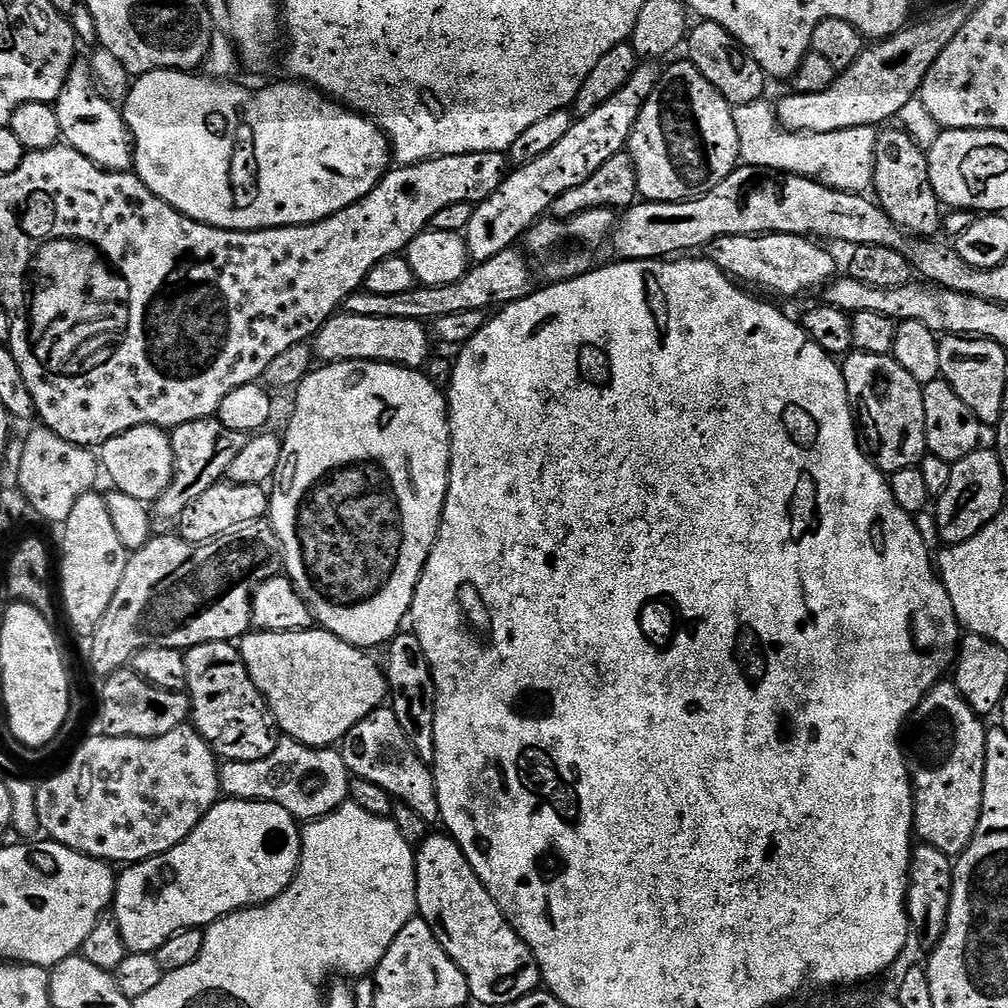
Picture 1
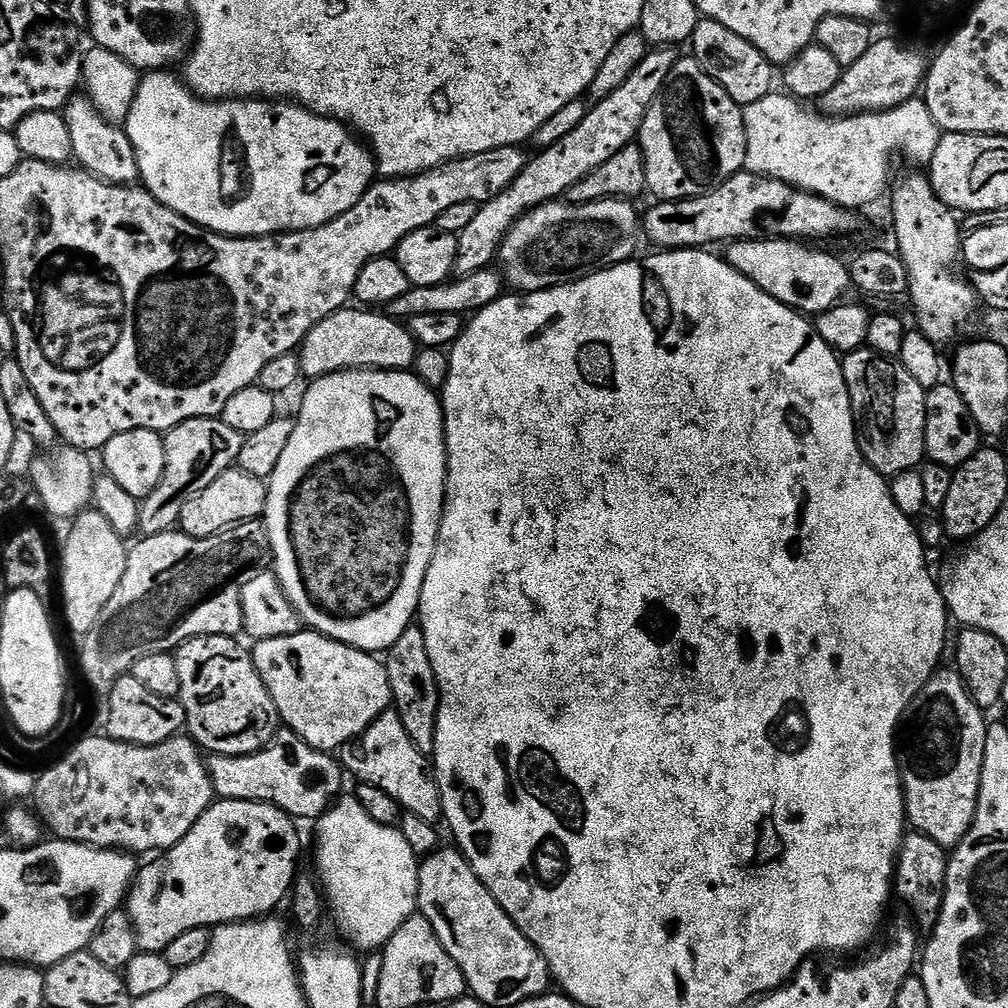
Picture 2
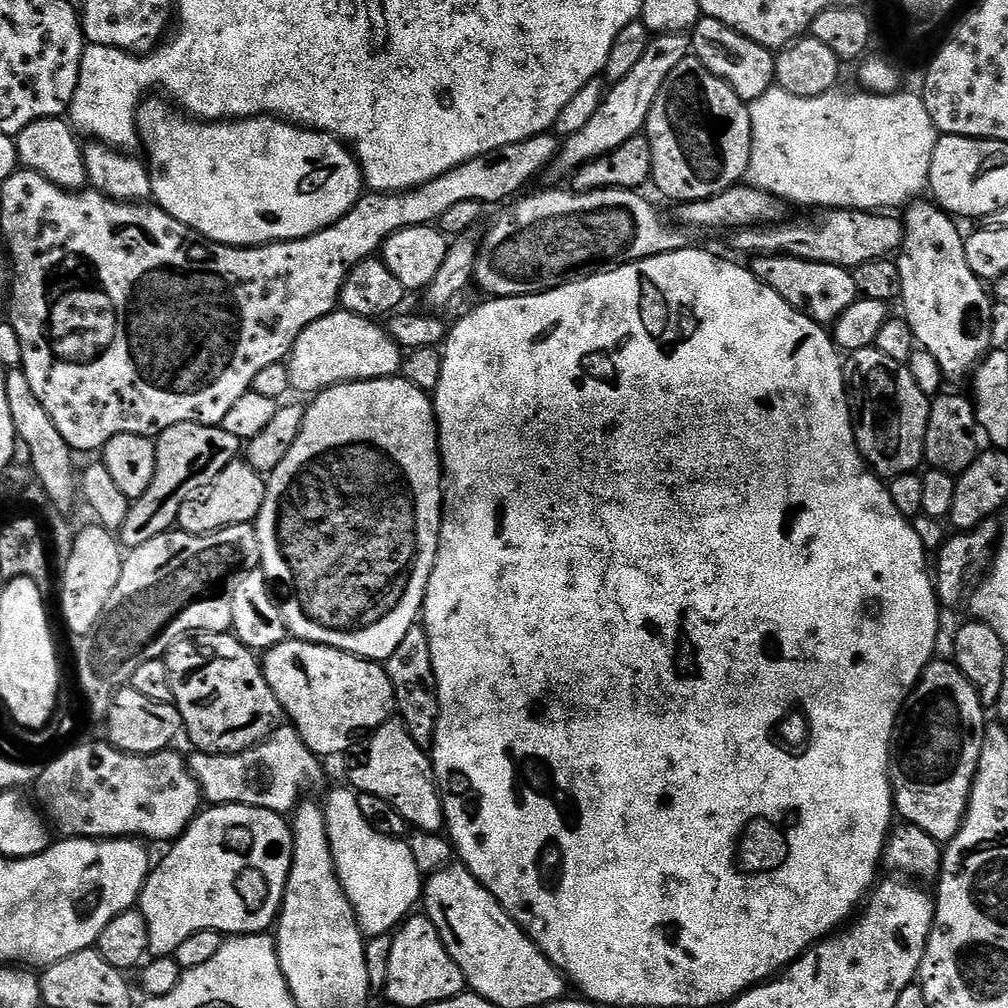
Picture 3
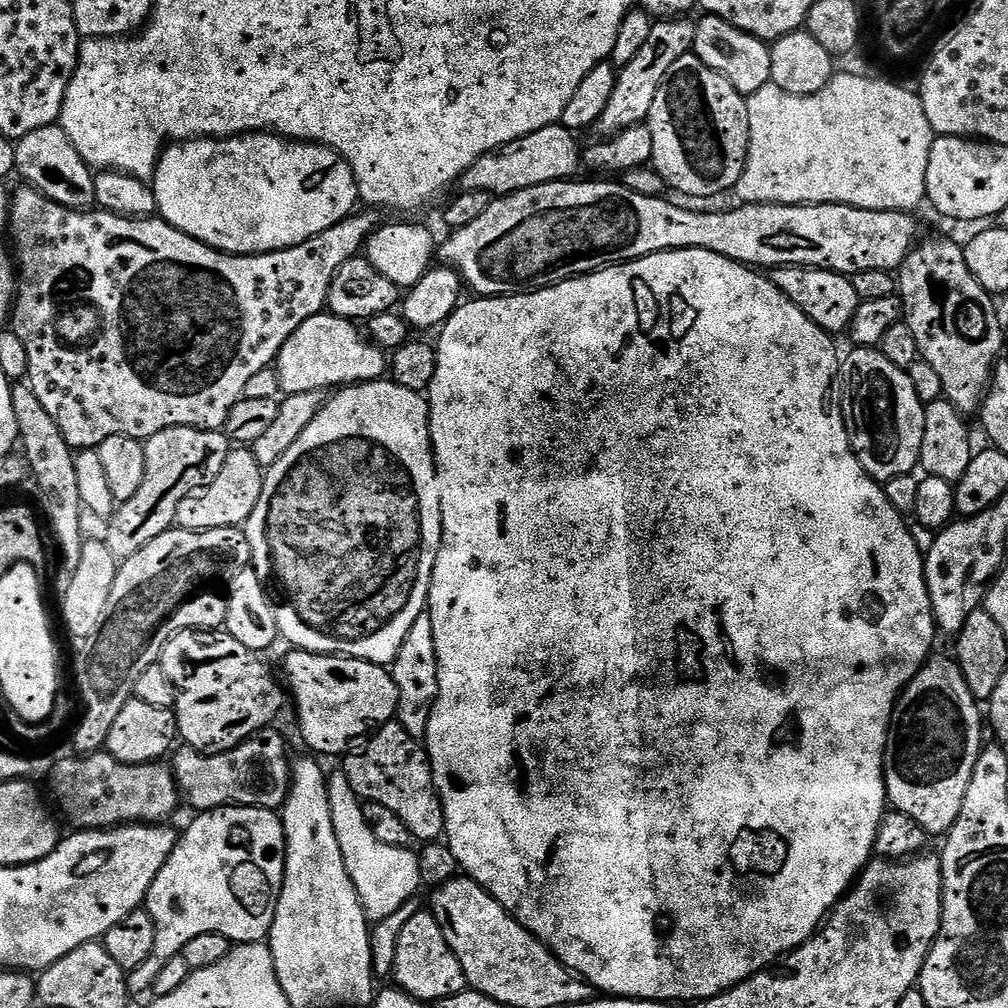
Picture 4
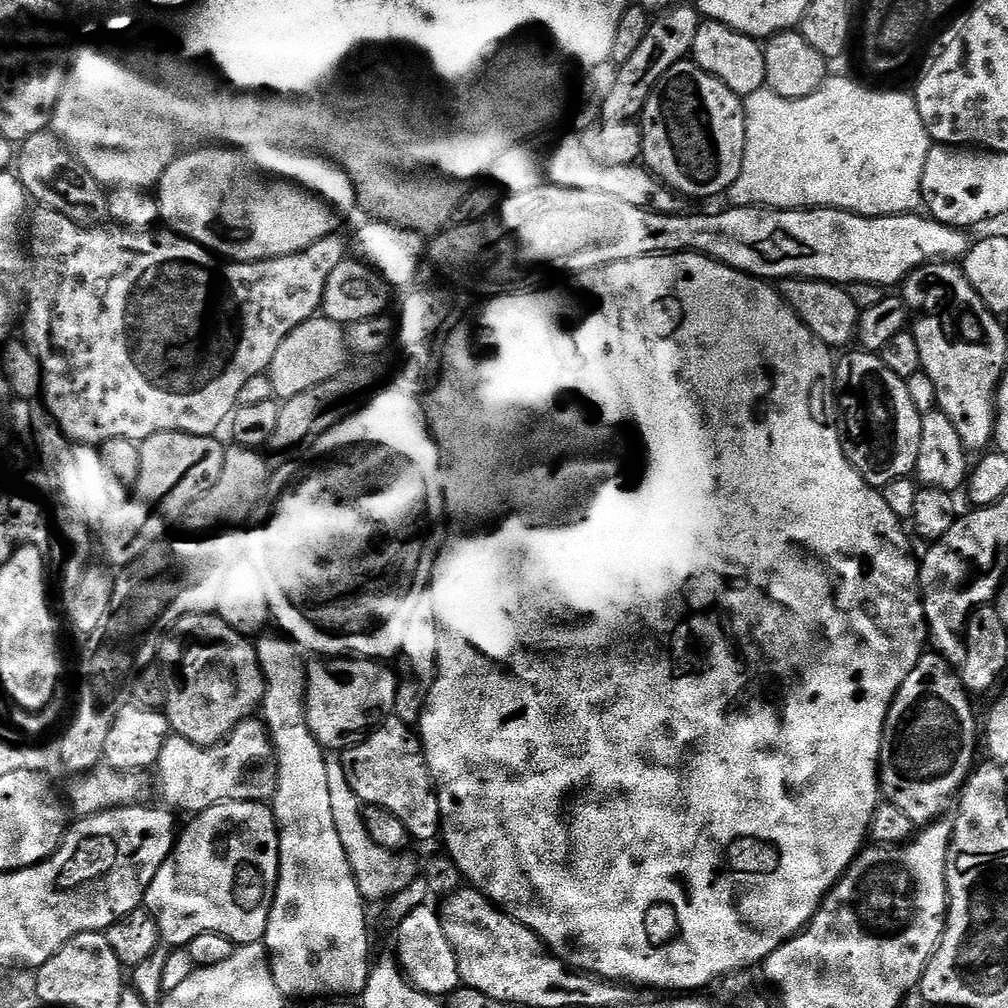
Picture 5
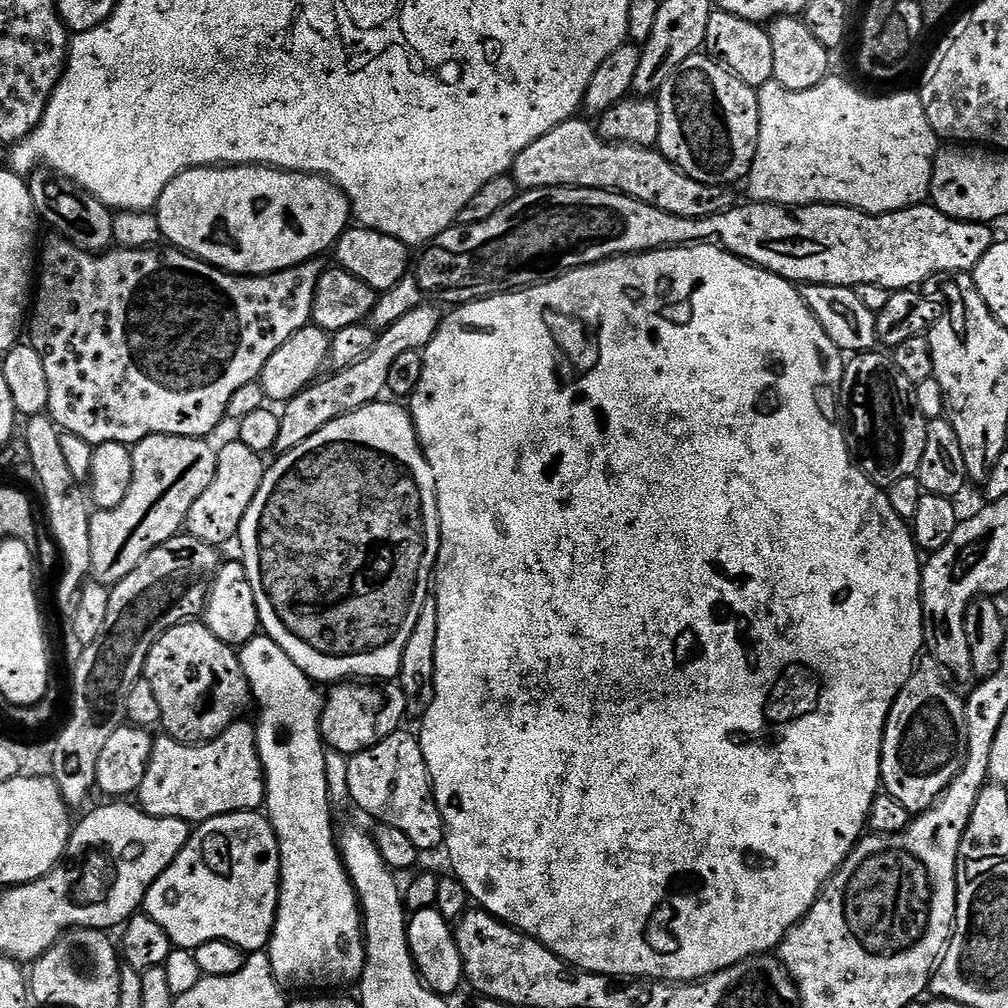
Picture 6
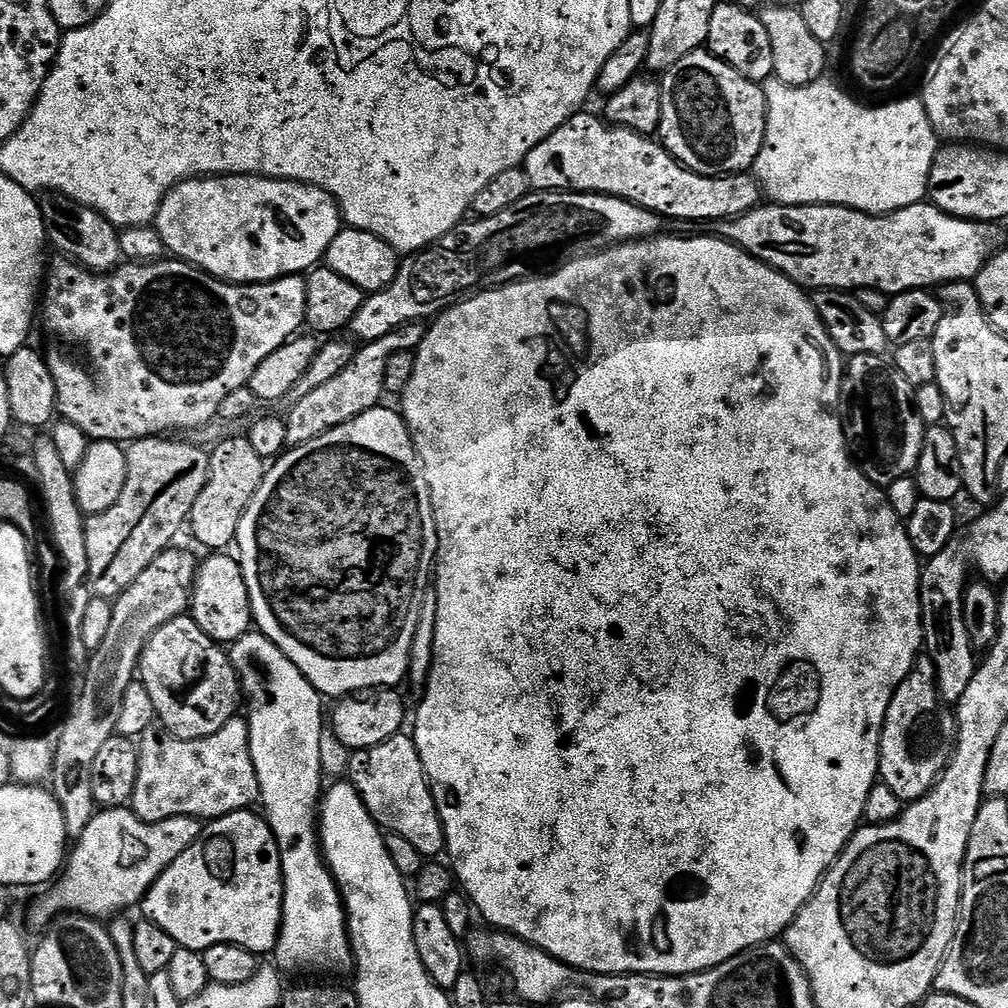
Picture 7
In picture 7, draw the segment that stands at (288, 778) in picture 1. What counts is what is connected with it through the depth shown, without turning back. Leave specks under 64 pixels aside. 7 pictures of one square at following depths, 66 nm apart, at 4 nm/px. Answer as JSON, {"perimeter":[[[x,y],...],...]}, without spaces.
{"perimeter":[[[237,714],[218,734],[201,740],[183,740],[162,726],[153,726],[139,737],[138,782],[130,807],[139,820],[157,824],[179,816],[194,816],[211,822],[231,812],[243,812],[260,798],[254,758],[250,758],[250,730],[247,719]]]}

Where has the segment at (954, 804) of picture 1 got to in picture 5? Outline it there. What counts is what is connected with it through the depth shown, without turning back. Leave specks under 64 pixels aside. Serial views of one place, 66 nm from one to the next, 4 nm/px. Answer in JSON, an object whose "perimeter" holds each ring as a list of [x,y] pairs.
{"perimeter":[[[928,650],[920,657],[918,666],[914,666],[914,670],[910,670],[910,678],[906,678],[906,682],[902,682],[902,686],[890,706],[888,720],[884,723],[884,745],[880,751],[880,783],[882,785],[882,792],[886,797],[887,803],[898,806],[898,810],[903,810],[909,818],[914,818],[917,826],[927,826],[941,819],[945,815],[944,811],[948,807],[950,807],[949,809],[953,807],[954,801],[961,795],[963,786],[968,781],[968,777],[972,775],[973,767],[978,760],[978,757],[976,757],[978,728],[976,732],[976,712],[972,709],[972,700],[973,697],[965,690],[964,683],[960,680],[954,665],[945,656],[941,656],[939,652]]]}

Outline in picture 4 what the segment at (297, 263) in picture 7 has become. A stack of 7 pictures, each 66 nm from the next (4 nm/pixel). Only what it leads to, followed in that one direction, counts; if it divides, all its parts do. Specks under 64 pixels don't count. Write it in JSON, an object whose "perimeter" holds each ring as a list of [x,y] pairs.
{"perimeter":[[[271,132],[173,143],[161,152],[150,187],[156,196],[159,219],[231,256],[253,256],[298,246],[353,215],[360,200],[352,168],[334,149],[325,144],[289,140]]]}

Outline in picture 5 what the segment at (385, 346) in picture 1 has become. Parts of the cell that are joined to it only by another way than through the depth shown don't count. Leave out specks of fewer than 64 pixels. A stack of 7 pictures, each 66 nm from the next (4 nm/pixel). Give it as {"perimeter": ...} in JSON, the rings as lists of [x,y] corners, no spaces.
{"perimeter":[[[322,314],[311,316],[302,322],[302,326],[290,330],[282,346],[278,346],[278,351],[274,353],[266,373],[270,378],[273,397],[280,402],[289,400],[294,398],[294,394],[302,394],[345,371],[347,364],[344,363],[350,360],[350,353],[344,333],[341,324]]]}

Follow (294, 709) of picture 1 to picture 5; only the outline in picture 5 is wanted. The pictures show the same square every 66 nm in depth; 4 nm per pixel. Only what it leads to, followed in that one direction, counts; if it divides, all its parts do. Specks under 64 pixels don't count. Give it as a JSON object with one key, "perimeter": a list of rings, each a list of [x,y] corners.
{"perimeter":[[[336,662],[333,668],[320,664],[306,672],[308,725],[321,748],[349,747],[350,742],[373,731],[393,715],[397,677],[384,668],[367,668],[364,662]]]}

